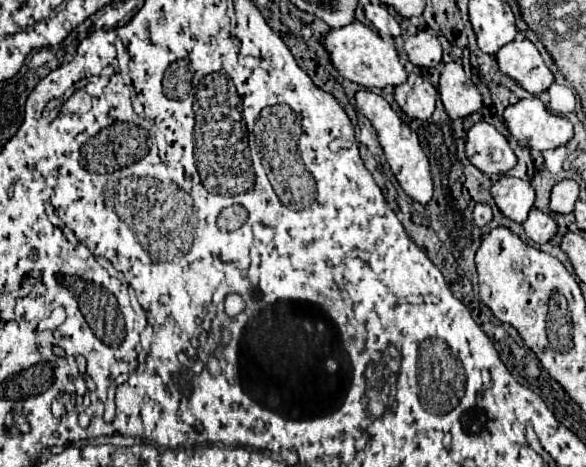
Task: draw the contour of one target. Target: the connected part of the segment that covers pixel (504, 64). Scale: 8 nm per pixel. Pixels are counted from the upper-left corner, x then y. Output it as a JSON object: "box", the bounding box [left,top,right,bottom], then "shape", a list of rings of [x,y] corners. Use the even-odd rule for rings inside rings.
{"box":[496,38,554,94],"shape":[[[516,38],[502,46],[496,54],[496,62],[504,74],[514,78],[530,94],[540,94],[554,82],[554,74],[544,64],[538,48],[526,38]]]}

